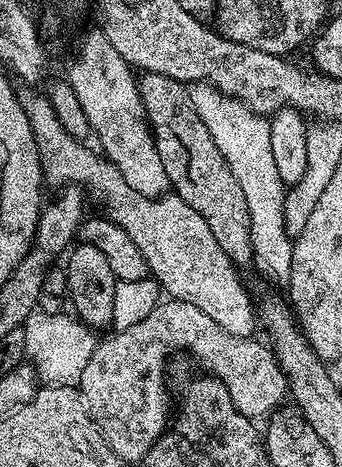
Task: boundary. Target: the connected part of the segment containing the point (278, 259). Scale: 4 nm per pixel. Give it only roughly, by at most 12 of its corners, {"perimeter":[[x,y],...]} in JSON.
{"perimeter":[[211,83],[191,105],[247,197],[255,266],[288,280],[294,236],[269,119]]}

